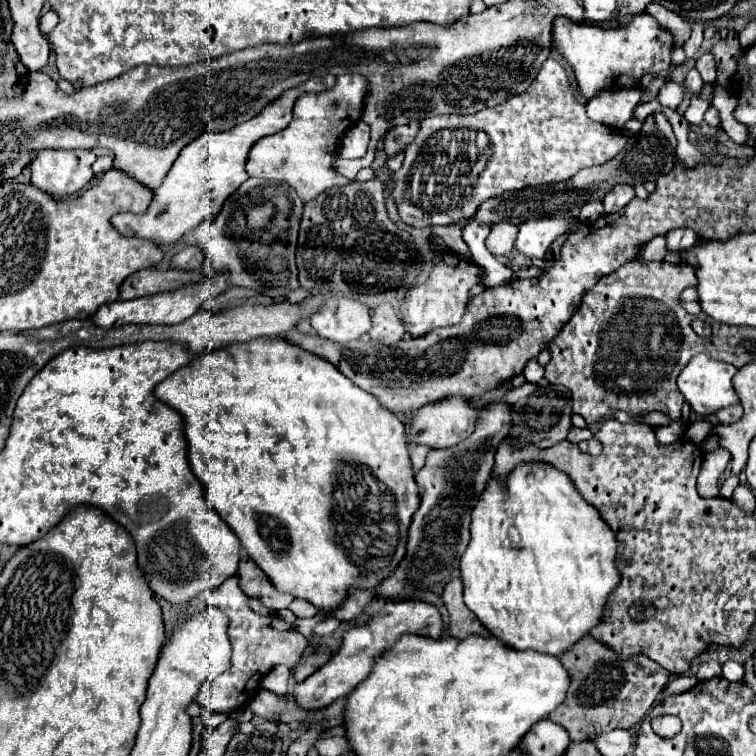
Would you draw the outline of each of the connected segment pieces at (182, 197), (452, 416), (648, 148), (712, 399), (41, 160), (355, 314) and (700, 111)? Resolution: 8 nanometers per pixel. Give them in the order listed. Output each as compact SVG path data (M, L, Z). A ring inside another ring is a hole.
M312 78L298 88L284 92L278 100L270 102L254 120L234 126L230 132L204 132L198 140L190 142L172 164L166 180L154 190L154 200L142 214L114 214L110 218L112 226L122 236L138 236L152 240L156 244L174 244L188 230L196 228L200 222L216 216L226 202L226 198L248 180L246 160L250 148L264 136L276 134L290 124L292 106L302 92L322 92L326 90L324 78Z
M454 396L454 400L444 400L442 404L430 404L430 408L420 408L412 414L410 424L406 428L406 440L416 446L428 446L430 450L444 450L456 446L460 440L474 432L474 408L468 400Z
M648 116L644 120L642 130L630 138L630 144L618 156L614 156L614 160L608 160L606 164L602 164L598 168L586 168L566 182L528 186L522 190L504 192L502 196L488 198L478 206L474 218L460 220L460 222L456 222L456 226L462 228L470 220L478 220L484 224L508 222L508 224L520 226L522 222L526 222L530 218L542 218L542 216L546 216L546 218L576 218L580 208L586 202L602 200L618 184L634 186L634 184L644 184L648 180L658 180L660 176L668 174L672 170L672 154L674 154L674 148L670 148L664 134L656 130L652 116Z
M706 354L694 356L694 360L690 360L690 364L686 364L686 368L680 372L678 388L684 394L684 398L690 402L690 406L696 414L708 416L708 414L714 414L720 408L740 404L740 398L738 398L738 394L734 390L734 384L732 384L732 378L734 378L736 372L738 372L736 366L712 360Z
M42 150L30 164L32 184L50 196L70 196L80 192L90 178L94 154L82 150L82 166L76 150Z
M330 296L322 306L322 312L312 318L312 328L320 338L346 344L360 338L372 326L370 308L352 298Z
M694 96L692 98L692 102L690 102L690 108L688 108L688 112L684 114L684 118L690 122L690 124L702 124L702 116L704 116L704 112L708 110L708 102L704 102L704 100L700 100L698 96Z

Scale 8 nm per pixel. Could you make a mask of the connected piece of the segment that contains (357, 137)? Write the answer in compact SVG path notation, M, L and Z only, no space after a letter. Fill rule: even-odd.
M356 122L352 128L348 128L346 136L342 138L340 156L342 158L360 158L366 154L370 140L370 126L366 122Z

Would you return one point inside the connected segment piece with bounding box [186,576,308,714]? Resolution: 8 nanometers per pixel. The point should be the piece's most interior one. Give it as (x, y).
(256, 647)

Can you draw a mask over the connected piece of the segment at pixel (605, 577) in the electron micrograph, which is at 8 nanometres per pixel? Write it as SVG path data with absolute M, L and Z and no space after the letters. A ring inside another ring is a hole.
M522 462L512 472L508 472L508 476L504 480L500 480L500 478L496 480L494 476L490 476L478 504L472 510L470 534L472 534L472 540L460 560L462 582L464 582L464 602L478 616L478 620L482 620L482 624L492 632L492 636L496 636L500 642L504 642L506 646L516 648L516 650L538 650L538 652L546 652L552 656L562 654L566 648L570 648L570 644L578 642L582 636L586 636L590 632L590 628L594 624L598 624L598 620L602 616L602 606L606 604L608 594L614 590L614 586L620 580L618 570L614 568L614 556L616 556L614 532L602 520L602 516L598 516L598 510L584 500L584 496L578 492L578 488L570 480L570 476L566 476L564 472L560 472L558 468L554 468L548 462Z

